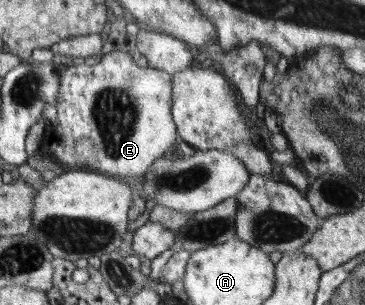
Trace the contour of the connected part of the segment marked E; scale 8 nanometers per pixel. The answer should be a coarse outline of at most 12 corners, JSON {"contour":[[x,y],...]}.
{"contour":[[128,53],[58,69],[41,149],[142,176],[176,141],[170,75]]}

